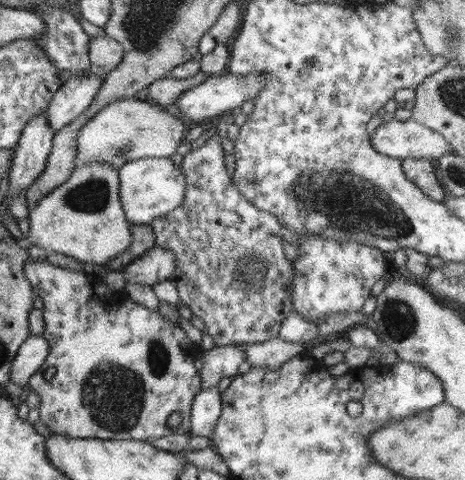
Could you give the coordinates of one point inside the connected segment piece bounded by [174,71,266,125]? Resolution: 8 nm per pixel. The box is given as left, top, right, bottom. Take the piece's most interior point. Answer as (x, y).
(221, 93)

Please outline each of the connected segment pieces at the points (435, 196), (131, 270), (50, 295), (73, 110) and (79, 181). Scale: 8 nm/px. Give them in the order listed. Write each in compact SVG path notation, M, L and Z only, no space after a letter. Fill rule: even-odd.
M416 158L403 159L402 168L408 179L418 185L430 200L441 202L444 196L448 195L439 183L439 180L436 179L432 160Z
M154 246L134 259L122 272L127 282L146 284L151 288L153 284L169 279L175 268L176 256L169 250Z
M28 256L24 263L24 274L26 274L32 289L36 296L44 301L44 310L42 315L45 321L45 330L42 335L48 341L49 354L47 360L40 366L38 374L34 374L28 379L30 390L40 396L40 404L38 404L40 422L43 422L56 435L63 435L80 439L102 439L102 440L140 440L146 441L150 439L169 436L172 434L187 434L191 430L190 414L194 397L202 389L202 381L200 380L199 371L196 370L194 362L196 360L195 350L196 344L188 339L187 334L178 327L164 318L158 311L152 311L143 305L135 304L129 298L113 292L101 278L88 274L84 271L75 271L68 268L52 265L46 258L34 261ZM56 367L54 376L47 380L45 378L46 369ZM172 412L180 412L182 424L178 428L169 428L167 420Z
M90 72L80 80L70 79L62 84L46 109L46 122L53 132L58 132L80 116L95 100L101 86L102 79Z
M102 161L76 166L64 184L48 192L44 198L38 200L32 210L28 210L28 221L29 233L25 237L30 244L40 246L48 253L66 254L79 262L96 262L103 266L110 258L124 252L132 244L132 224L126 219L124 207L120 203L120 173L114 165Z

